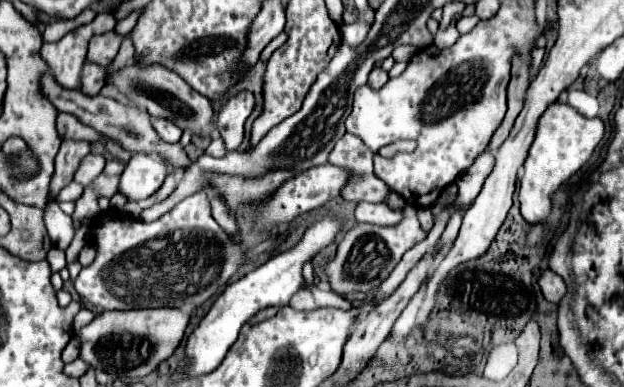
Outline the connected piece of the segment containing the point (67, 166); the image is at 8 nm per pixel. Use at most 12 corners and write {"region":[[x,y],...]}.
{"region":[[63,141],[55,157],[55,173],[47,203],[73,181],[83,157],[87,141]]}

